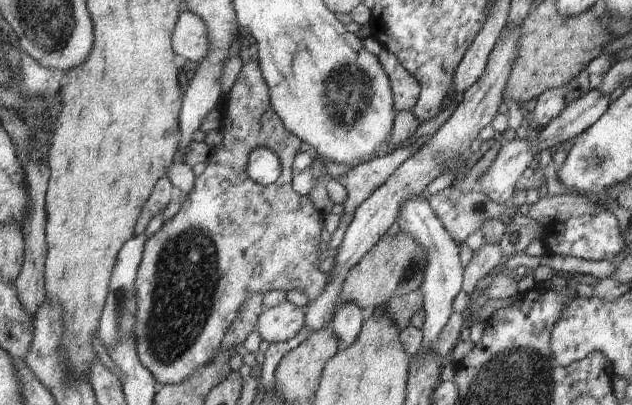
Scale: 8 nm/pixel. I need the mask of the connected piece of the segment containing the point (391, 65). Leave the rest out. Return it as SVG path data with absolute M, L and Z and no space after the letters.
M384 46L378 47L378 49L380 51L376 53L376 57L381 62L386 77L389 78L390 90L393 91L393 107L395 112L411 111L418 99L418 93L420 93L419 86L398 64L393 54L390 54Z

